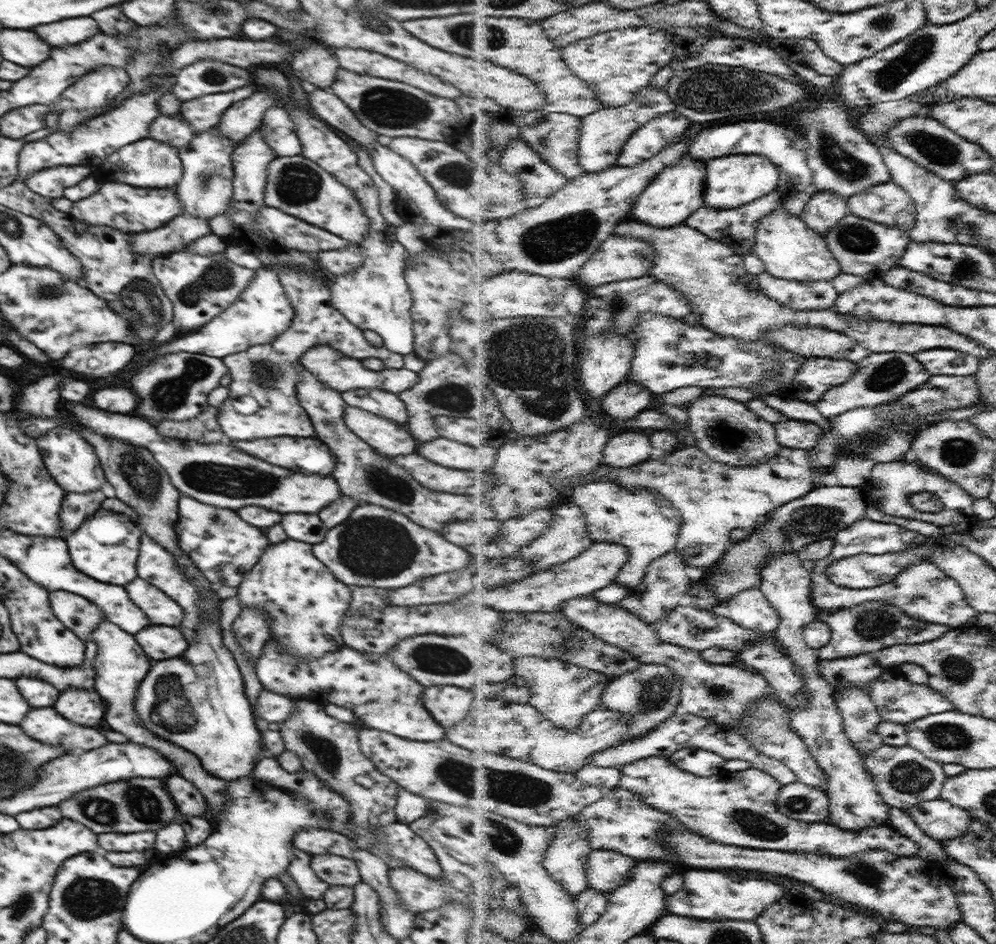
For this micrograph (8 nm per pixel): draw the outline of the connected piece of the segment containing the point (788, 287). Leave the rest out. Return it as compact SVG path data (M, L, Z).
M767 270L759 275L759 284L768 296L795 311L832 308L841 295L833 280L795 281L778 278Z

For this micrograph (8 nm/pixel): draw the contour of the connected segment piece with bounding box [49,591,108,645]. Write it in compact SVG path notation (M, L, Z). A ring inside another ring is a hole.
M52 591L49 601L56 618L86 645L91 644L93 630L101 622L108 621L93 602L72 592Z

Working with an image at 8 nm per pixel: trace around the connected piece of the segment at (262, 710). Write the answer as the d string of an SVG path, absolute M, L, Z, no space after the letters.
M261 689L256 703L253 704L260 718L266 722L284 722L294 711L294 699L286 695L276 694L268 689Z

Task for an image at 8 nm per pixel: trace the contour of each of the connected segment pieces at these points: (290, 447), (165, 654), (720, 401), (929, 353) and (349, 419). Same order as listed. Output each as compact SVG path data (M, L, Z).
M262 438L230 444L270 464L298 470L300 474L332 474L334 470L335 460L328 445L316 438Z
M148 626L134 636L151 661L179 657L189 645L178 628Z
M704 394L686 410L697 445L712 458L730 466L752 466L768 462L784 448L778 439L777 426L761 418L748 403L720 395Z
M930 349L919 353L918 360L926 371L932 374L950 374L950 376L971 376L977 373L980 360L964 351Z
M348 406L345 412L346 427L381 455L400 456L416 452L418 441L405 425L352 406Z

